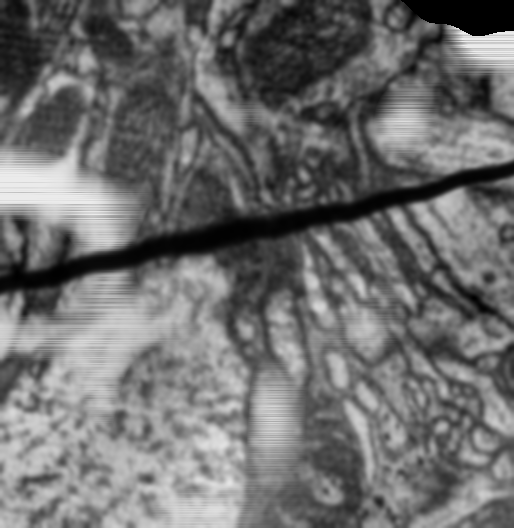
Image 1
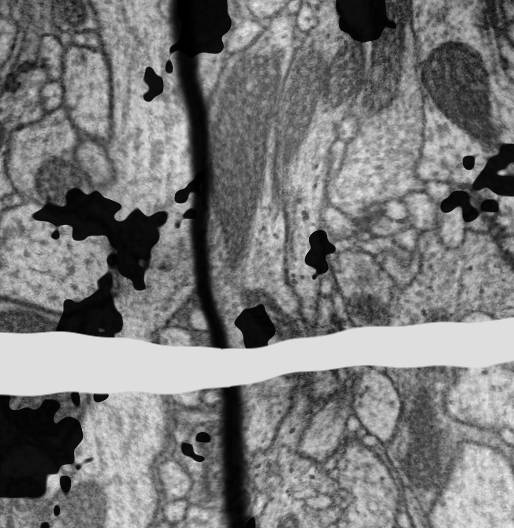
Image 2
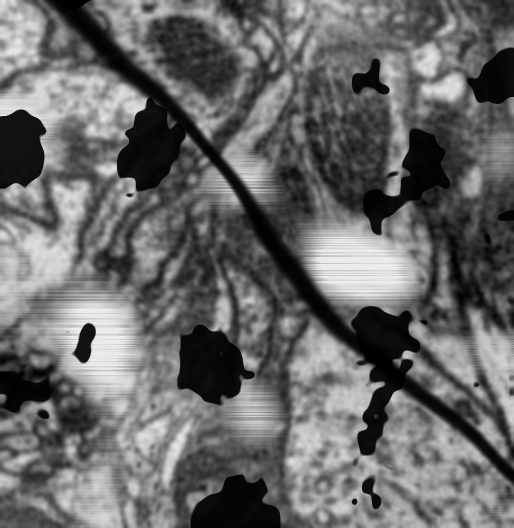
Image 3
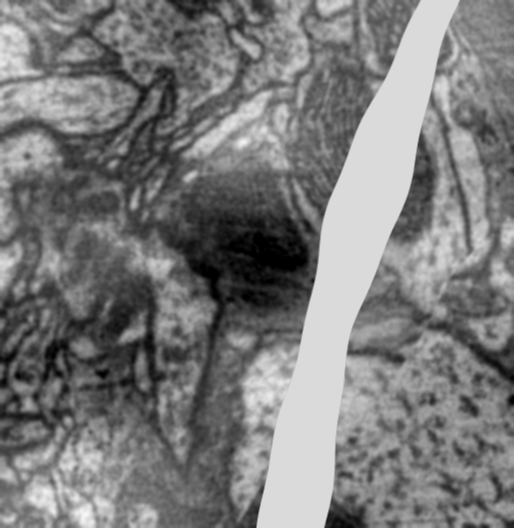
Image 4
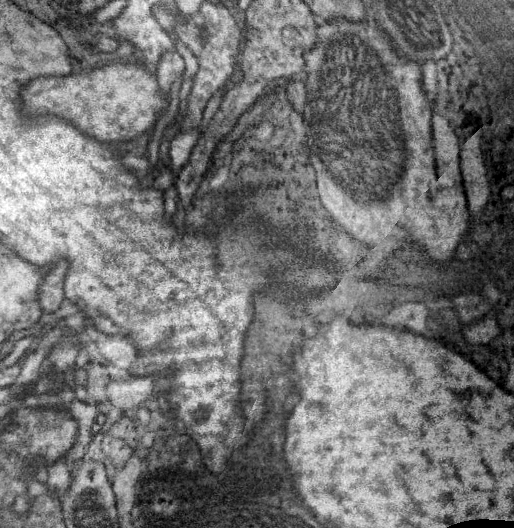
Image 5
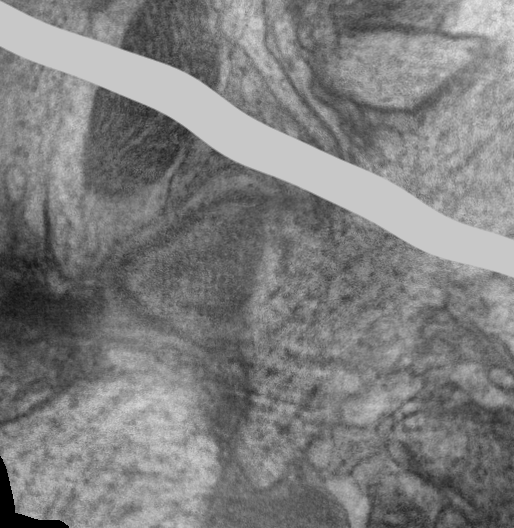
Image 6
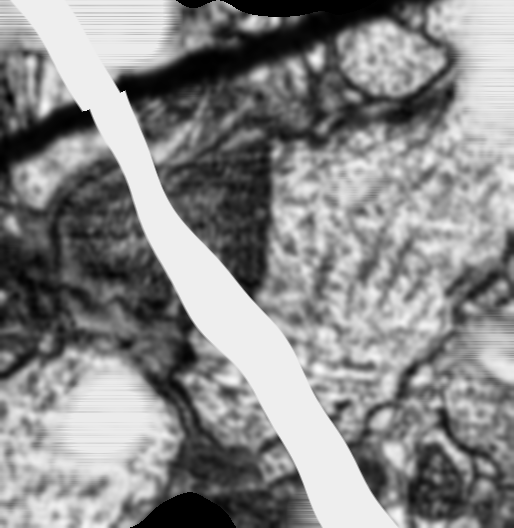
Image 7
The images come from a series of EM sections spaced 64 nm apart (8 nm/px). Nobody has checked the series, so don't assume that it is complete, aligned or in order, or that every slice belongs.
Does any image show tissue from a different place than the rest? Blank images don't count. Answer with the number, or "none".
2

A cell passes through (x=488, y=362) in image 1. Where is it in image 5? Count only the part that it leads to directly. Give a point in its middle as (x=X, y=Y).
(x=6, y=378)

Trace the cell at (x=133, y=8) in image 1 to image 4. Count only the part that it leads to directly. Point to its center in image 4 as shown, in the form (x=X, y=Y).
(x=342, y=31)

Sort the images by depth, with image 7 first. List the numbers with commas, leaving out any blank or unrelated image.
7, 6, 5, 4, 3, 1

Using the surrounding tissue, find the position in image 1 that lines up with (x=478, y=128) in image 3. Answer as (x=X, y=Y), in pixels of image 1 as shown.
(x=25, y=118)

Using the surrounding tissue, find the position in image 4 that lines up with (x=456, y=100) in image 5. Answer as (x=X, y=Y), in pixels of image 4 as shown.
(x=468, y=107)

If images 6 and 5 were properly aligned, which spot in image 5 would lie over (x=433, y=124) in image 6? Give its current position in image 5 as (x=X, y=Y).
(x=84, y=149)

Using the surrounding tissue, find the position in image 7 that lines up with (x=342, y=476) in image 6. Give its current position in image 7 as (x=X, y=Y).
(x=395, y=438)

